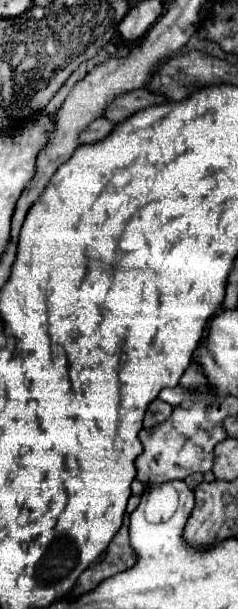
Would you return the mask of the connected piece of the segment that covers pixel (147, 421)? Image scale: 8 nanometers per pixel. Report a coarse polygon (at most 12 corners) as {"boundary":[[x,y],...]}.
{"boundary":[[161,399],[147,407],[145,429],[167,421],[173,407]]}

